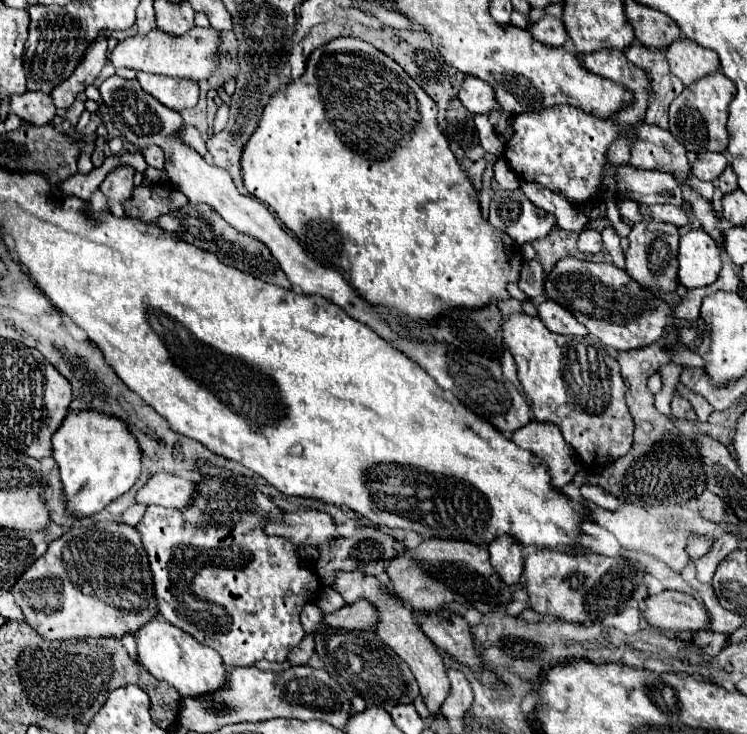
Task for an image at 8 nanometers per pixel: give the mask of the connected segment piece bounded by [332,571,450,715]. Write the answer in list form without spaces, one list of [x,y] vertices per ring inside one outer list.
[[[338,571],[334,573],[334,581],[332,581],[332,589],[336,593],[342,595],[342,599],[346,603],[354,603],[360,597],[368,599],[374,607],[378,615],[378,623],[374,627],[374,633],[400,657],[408,663],[408,667],[412,669],[418,685],[420,685],[420,693],[424,697],[424,703],[428,707],[430,715],[438,715],[440,705],[444,703],[444,699],[450,693],[450,681],[446,677],[446,667],[442,663],[442,657],[438,653],[438,649],[434,647],[434,643],[420,631],[420,625],[412,613],[412,609],[408,609],[400,599],[394,599],[394,595],[386,589],[386,585],[374,577],[374,575],[366,575],[362,571]]]

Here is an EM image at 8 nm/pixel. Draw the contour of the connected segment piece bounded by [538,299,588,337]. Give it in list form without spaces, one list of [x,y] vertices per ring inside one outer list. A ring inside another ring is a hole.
[[[546,299],[544,303],[538,305],[538,317],[542,319],[542,323],[560,335],[574,335],[574,337],[586,337],[586,327],[582,323],[576,321],[576,317],[572,317],[572,313],[568,309],[562,309],[562,305]]]

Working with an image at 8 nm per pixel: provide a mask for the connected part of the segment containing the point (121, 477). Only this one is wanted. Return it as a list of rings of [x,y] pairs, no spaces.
[[[96,411],[70,413],[54,433],[52,443],[66,507],[76,519],[100,513],[138,481],[142,451],[136,437],[126,429],[126,423],[112,415],[98,415]]]

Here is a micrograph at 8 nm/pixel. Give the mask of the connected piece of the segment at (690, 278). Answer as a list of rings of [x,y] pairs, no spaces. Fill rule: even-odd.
[[[692,229],[680,237],[678,281],[684,287],[706,287],[714,283],[720,267],[720,247],[704,229]]]

